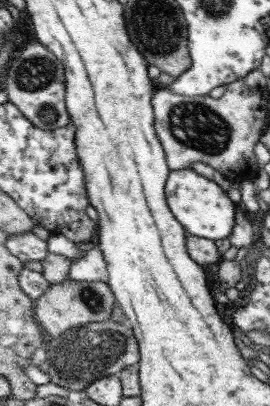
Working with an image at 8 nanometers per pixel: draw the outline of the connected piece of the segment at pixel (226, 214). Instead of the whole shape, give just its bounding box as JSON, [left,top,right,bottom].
[164,168,234,241]

